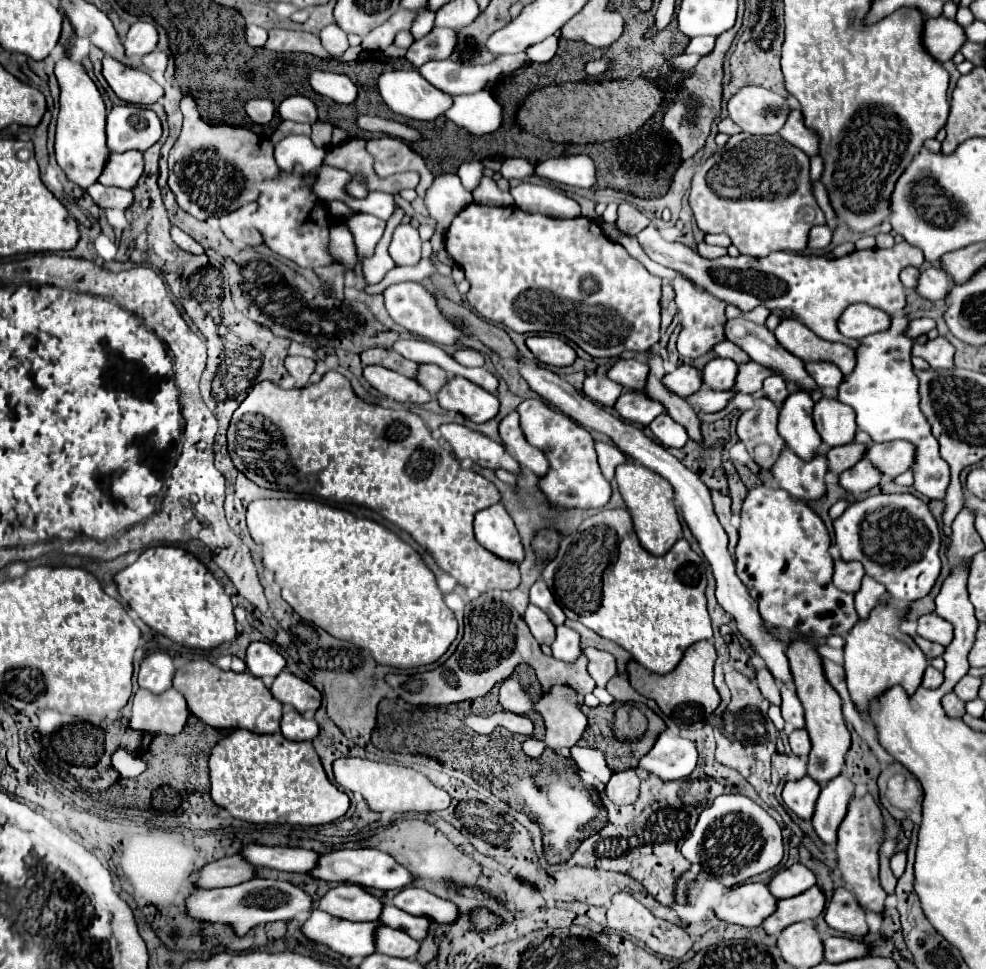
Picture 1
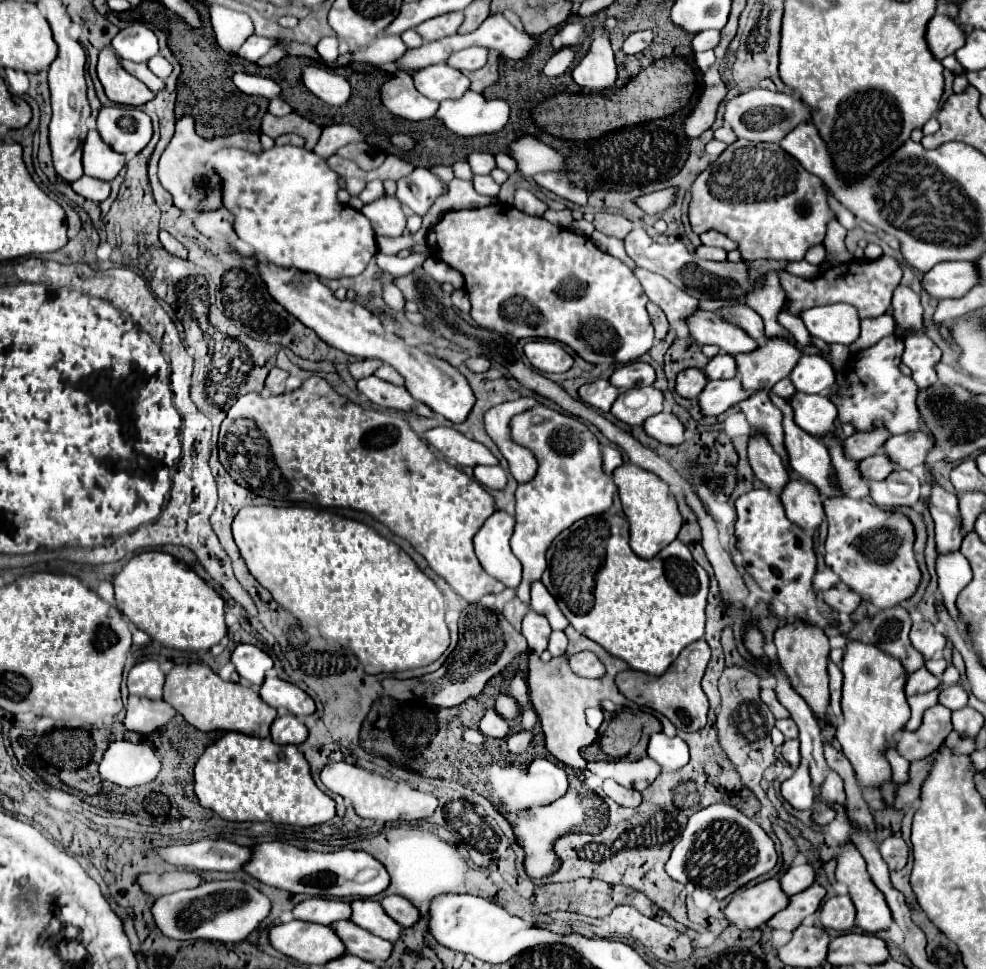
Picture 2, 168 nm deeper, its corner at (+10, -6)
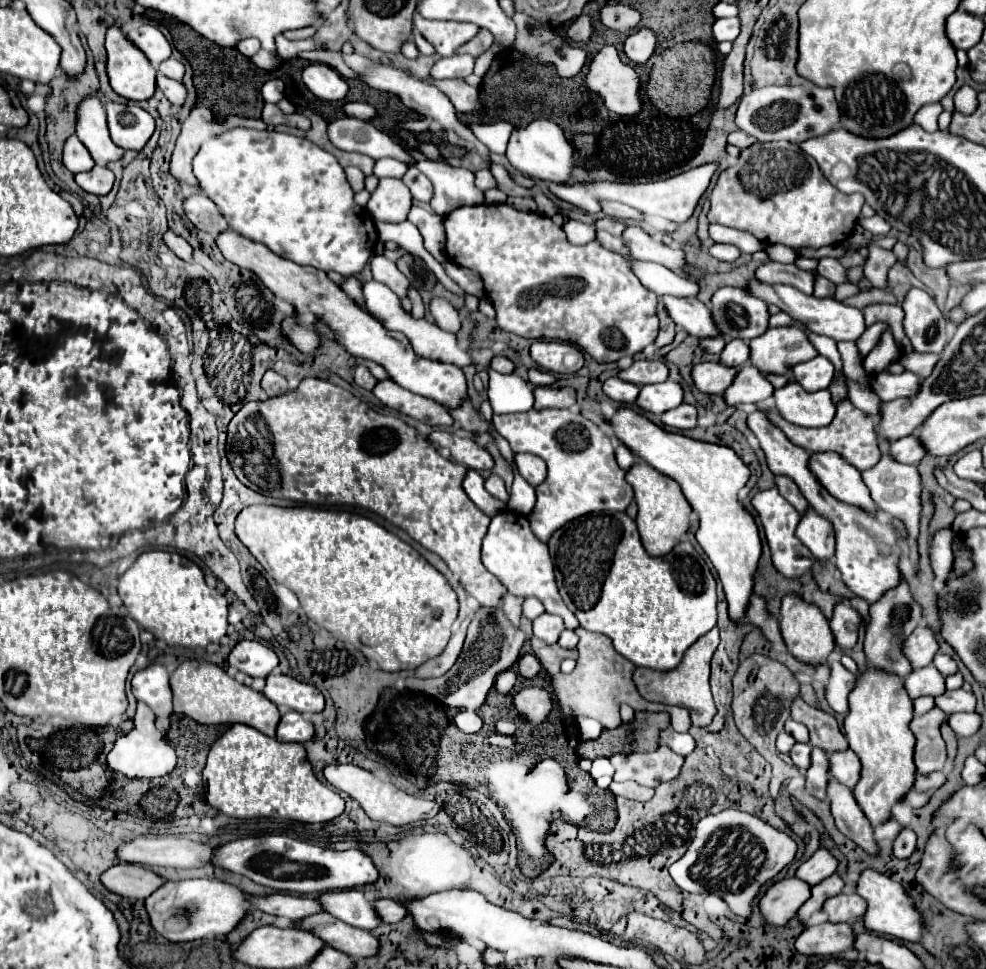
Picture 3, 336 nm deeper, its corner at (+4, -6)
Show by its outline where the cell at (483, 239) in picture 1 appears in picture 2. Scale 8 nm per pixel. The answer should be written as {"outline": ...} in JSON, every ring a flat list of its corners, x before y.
{"outline":[[492,204,488,208,476,208,476,210,450,210,442,216,442,220,432,226,428,230,428,246,430,250,434,250,434,254,444,260,448,266,452,266,454,270,458,270,464,276,464,288,468,292,470,298,470,316,472,320,476,320,480,326,488,328,488,330,496,330,500,334,510,334,516,338,548,338,548,340,556,340,562,342,566,346,570,346,580,358,584,358,590,364,628,364,638,360,642,354,646,354,652,348,652,340,654,340,654,328,650,324,648,312,646,312,646,304,648,304,648,296,644,294,644,288,640,284,640,280,634,276,634,272,620,262,618,258,598,250,594,246,594,242,588,236,580,236,576,232,570,232,568,228,560,228,544,218,536,218,536,216,528,216,524,212,518,212,514,206,508,204]]}

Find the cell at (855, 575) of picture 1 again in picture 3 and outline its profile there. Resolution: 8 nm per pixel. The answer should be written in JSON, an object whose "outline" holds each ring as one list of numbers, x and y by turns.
{"outline":[[840,602,834,608,834,616,830,620,830,630,834,634,836,646,840,646,842,650,854,648,858,640,858,628,860,628,858,612,848,602]]}

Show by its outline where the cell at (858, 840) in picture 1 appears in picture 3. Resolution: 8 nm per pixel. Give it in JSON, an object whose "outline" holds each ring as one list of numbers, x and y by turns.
{"outline":[[864,870,858,880,858,894,868,904,864,914,864,924,868,930,888,934,906,942,922,942,924,918,922,918,922,912,914,906,914,900,904,886,890,880,886,874,880,874,876,870]]}

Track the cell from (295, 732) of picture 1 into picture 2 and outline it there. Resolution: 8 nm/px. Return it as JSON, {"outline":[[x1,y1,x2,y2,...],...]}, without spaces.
{"outline":[[286,714,286,716,280,716,280,718,274,720,270,736,278,744,296,744,298,746,298,744,302,744,306,740,308,730,302,724,302,720,298,720,292,714]]}

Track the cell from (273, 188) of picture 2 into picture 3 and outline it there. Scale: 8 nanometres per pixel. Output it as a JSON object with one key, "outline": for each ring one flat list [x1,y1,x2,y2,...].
{"outline":[[232,128,214,138,208,138,200,152,194,156,194,176,200,190,220,208,228,226,254,242,266,242,270,250,290,258,302,266,314,266,318,270,334,270,342,276,358,274,376,244,376,226,370,220,366,208,354,202,354,192,346,182,344,170,338,160,306,138,282,134,274,130]]}

